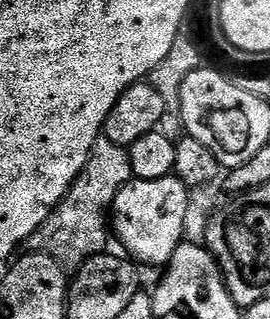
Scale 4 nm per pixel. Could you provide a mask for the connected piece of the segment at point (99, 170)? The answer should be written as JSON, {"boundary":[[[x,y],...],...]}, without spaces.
{"boundary":[[[102,136],[95,141],[85,168],[61,204],[57,204],[45,224],[41,224],[41,228],[27,238],[25,246],[30,253],[49,256],[61,269],[74,272],[80,270],[90,258],[108,249],[111,205],[117,192],[121,192],[121,188],[125,188],[125,184],[133,178],[127,151],[128,147],[113,144],[113,140]]]}

